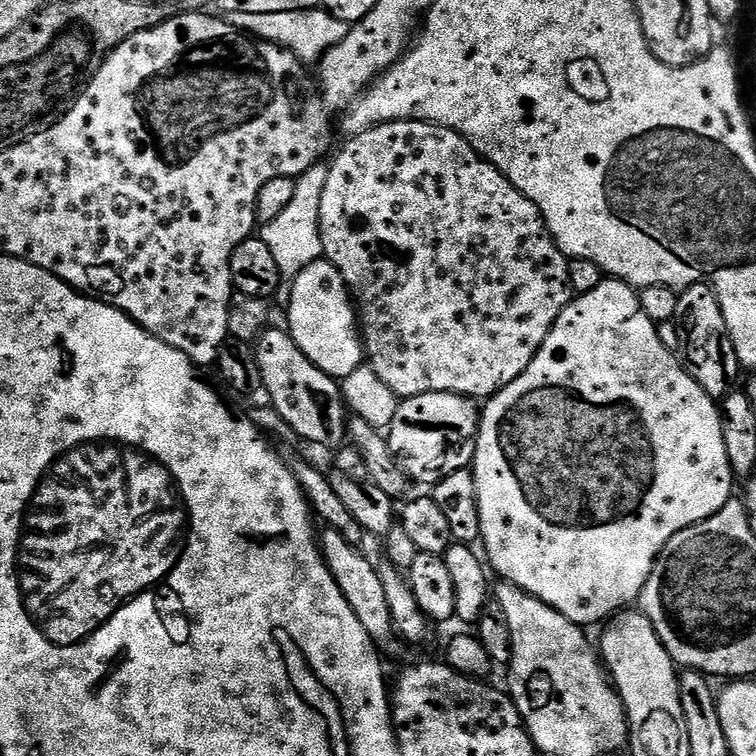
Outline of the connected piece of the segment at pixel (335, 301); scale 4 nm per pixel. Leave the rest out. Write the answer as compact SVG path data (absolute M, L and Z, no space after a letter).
M326 258L315 260L310 266L306 266L306 270L302 270L302 274L298 274L295 280L291 281L290 288L292 297L288 300L286 328L292 333L294 342L300 347L302 354L327 376L343 378L354 374L354 370L358 370L365 363L366 353L362 332L358 327L358 313L340 271Z

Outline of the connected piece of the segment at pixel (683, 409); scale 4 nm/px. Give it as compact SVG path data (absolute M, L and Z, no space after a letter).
M605 278L601 284L594 286L594 290L569 299L530 366L501 392L495 392L485 404L488 405L482 408L480 431L474 437L474 459L470 472L476 475L474 503L478 509L478 529L484 535L484 548L488 551L487 563L495 575L496 572L500 575L501 581L529 592L575 624L589 626L599 620L604 622L635 605L656 561L667 549L670 538L718 514L718 510L725 508L733 499L734 461L728 455L724 417L717 401L710 394L701 392L681 357L664 345L658 325L646 318L642 310L637 289L622 280Z

